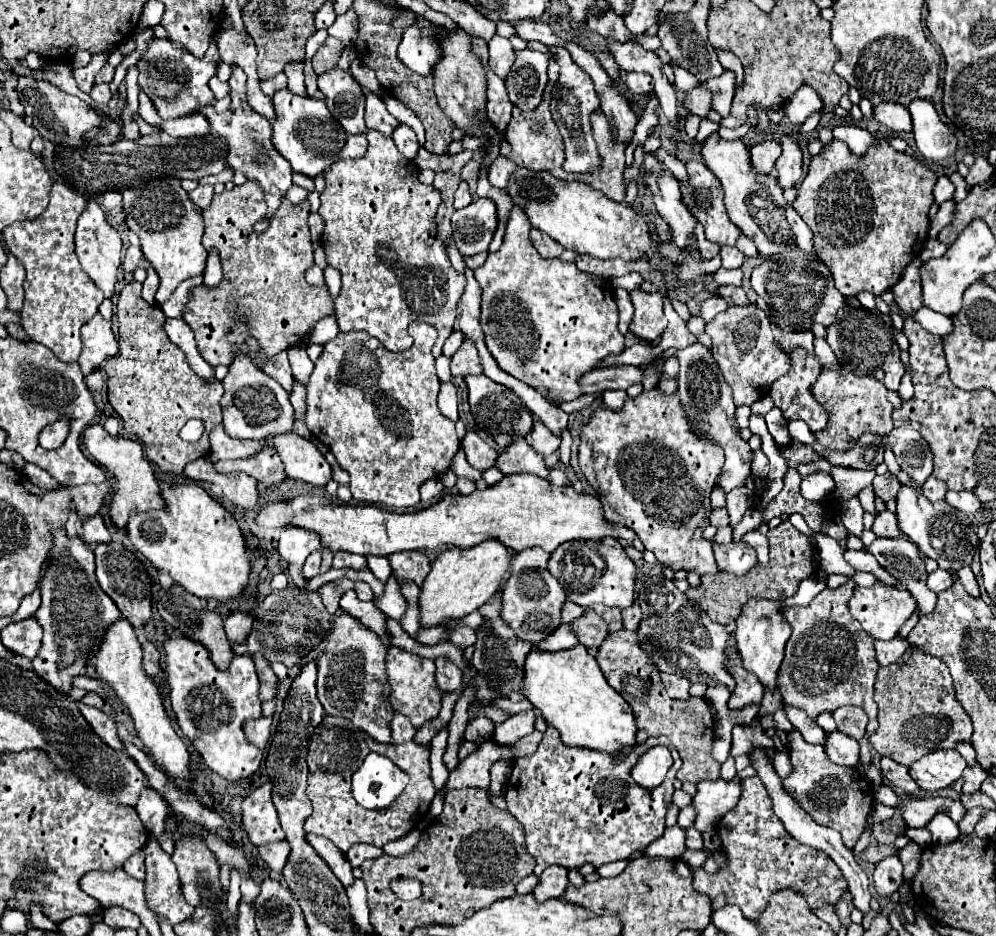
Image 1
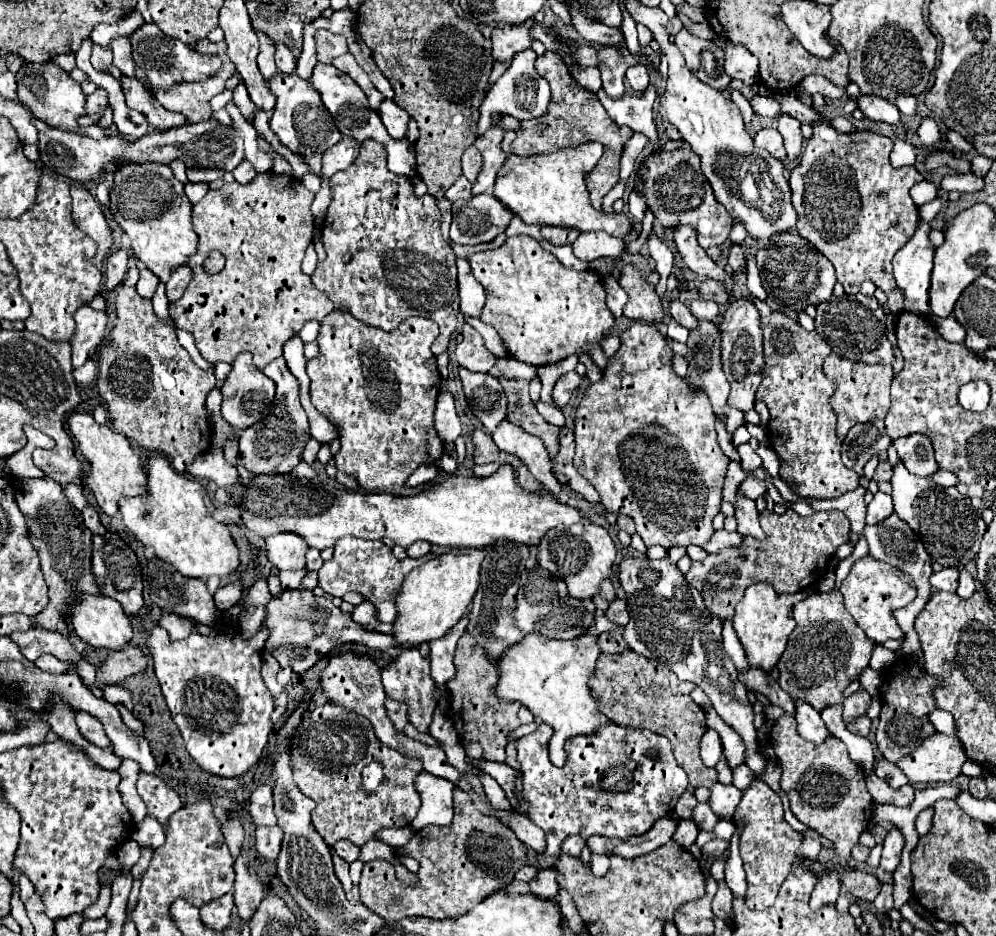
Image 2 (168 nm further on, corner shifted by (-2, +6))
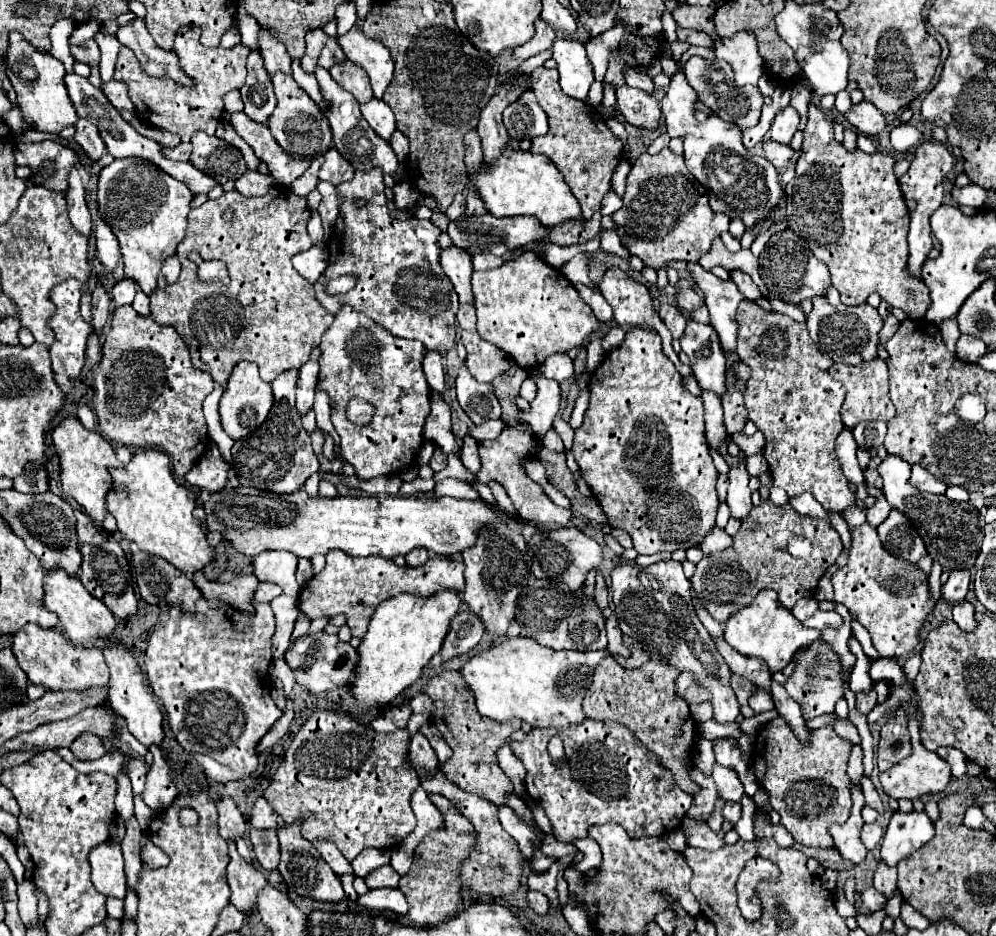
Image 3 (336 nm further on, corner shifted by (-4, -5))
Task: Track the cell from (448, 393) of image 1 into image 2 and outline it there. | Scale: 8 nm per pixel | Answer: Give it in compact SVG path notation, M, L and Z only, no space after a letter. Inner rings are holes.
M448 390L440 392L440 396L438 396L434 424L436 424L436 432L440 432L440 438L444 440L444 444L450 444L460 436L460 420L456 416L454 398Z

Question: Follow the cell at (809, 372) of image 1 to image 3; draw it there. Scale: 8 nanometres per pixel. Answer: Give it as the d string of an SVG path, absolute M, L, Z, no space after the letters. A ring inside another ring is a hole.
M742 301L736 319L736 353L752 367L746 389L746 409L750 421L754 421L766 437L764 457L768 459L774 487L784 489L788 497L810 491L820 505L838 513L856 505L856 495L834 453L834 441L844 429L840 407L846 389L826 375L832 359L820 353L804 323L766 311L758 303Z

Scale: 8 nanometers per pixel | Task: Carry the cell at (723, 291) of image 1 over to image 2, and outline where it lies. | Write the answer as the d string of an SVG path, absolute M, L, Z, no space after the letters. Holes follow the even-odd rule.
M702 280L698 284L698 292L700 292L700 298L702 300L712 300L716 304L726 304L728 302L728 294L724 292L722 288L722 282L716 282L716 280Z

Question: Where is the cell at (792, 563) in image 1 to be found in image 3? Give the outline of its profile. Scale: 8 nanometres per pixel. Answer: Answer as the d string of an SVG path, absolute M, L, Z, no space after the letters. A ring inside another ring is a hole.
M762 501L760 507L754 507L742 521L742 527L734 535L734 545L718 555L704 557L696 565L690 581L702 607L718 623L726 623L734 613L750 605L762 589L774 589L786 609L792 609L802 597L814 597L820 577L840 553L842 539L828 521L800 515L792 505L776 507L772 501ZM784 529L794 535L794 545L800 545L800 557L772 547L774 533Z

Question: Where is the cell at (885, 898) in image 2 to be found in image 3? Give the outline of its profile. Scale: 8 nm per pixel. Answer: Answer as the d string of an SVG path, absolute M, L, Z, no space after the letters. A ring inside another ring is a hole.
M880 861L878 869L874 873L874 889L880 891L886 899L892 899L892 895L898 891L898 885L896 885L896 867L886 867Z

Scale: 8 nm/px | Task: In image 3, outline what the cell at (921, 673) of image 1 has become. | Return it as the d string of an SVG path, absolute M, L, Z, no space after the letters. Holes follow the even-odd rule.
M900 707L892 719L880 731L878 743L878 769L888 771L898 761L912 753L912 741L908 733L908 715Z

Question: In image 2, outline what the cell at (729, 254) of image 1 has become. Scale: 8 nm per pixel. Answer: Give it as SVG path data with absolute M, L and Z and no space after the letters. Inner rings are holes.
M734 244L734 246L730 248L730 254L728 254L728 264L732 266L732 270L734 270L734 272L738 272L738 270L744 270L744 268L746 268L742 246Z

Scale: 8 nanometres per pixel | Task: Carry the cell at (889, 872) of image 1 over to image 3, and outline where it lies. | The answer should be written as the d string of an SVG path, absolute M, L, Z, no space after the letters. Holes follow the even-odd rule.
M894 813L882 839L882 861L896 867L934 837L934 825L926 813Z

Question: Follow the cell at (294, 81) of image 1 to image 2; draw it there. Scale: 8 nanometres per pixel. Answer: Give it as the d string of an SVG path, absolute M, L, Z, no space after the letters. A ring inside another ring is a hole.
M276 44L274 60L276 60L276 68L280 72L284 72L284 74L294 74L296 72L296 58L286 44Z

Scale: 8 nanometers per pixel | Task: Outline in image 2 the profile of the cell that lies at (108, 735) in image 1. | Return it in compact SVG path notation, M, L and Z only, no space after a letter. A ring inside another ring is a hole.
M78 712L78 714L76 714L76 724L78 724L78 732L80 732L88 742L92 742L94 746L100 746L100 748L110 746L110 740L108 740L108 736L104 734L102 724L100 724L94 716L88 716L86 712Z

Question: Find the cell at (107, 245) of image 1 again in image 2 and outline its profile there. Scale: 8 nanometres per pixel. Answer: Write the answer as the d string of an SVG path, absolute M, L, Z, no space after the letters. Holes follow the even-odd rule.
M72 184L70 196L72 196L72 208L74 208L72 212L74 224L98 244L98 252L92 258L92 264L102 268L106 256L110 254L112 230L100 210L100 204L94 200L94 196L86 188Z

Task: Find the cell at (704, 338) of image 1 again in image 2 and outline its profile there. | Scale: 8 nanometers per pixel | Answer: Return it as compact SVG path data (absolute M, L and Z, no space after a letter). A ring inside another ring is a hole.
M672 300L672 302L668 302L668 314L670 314L678 324L686 326L688 330L692 330L692 328L698 326L698 324L696 324L696 318L694 318L692 312L690 312L690 308L684 306L680 300Z

